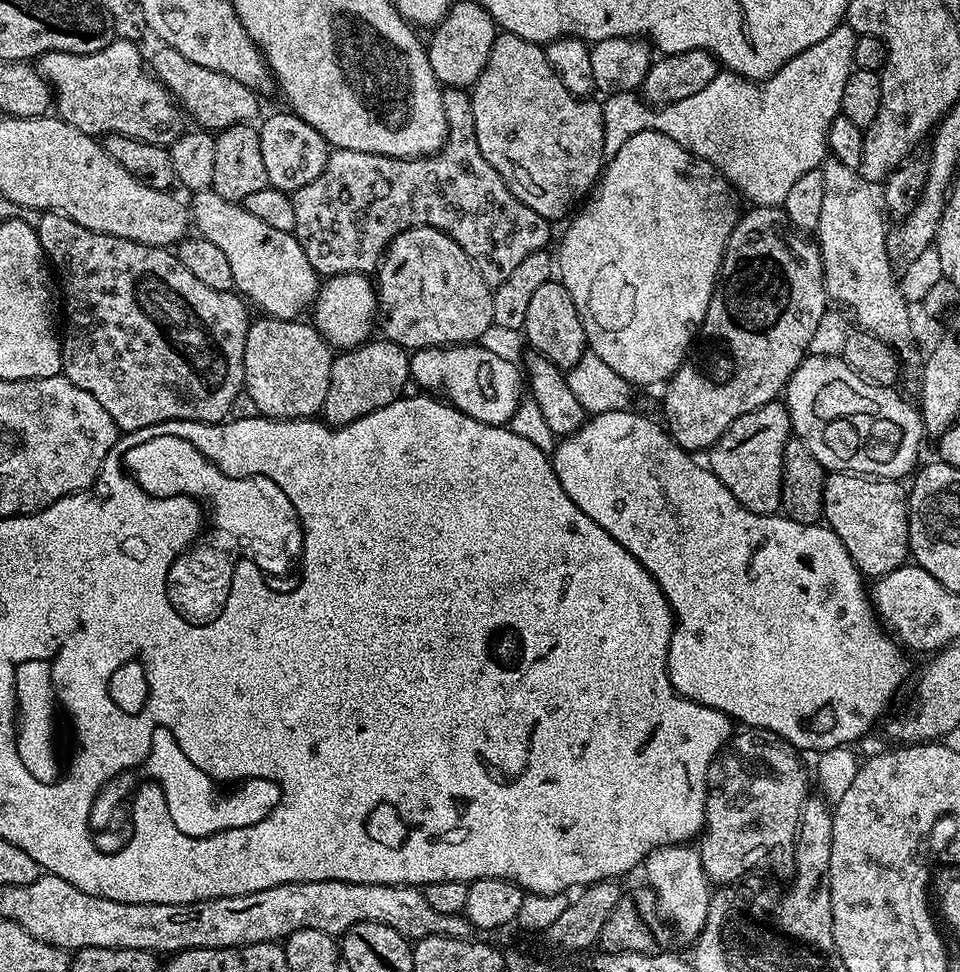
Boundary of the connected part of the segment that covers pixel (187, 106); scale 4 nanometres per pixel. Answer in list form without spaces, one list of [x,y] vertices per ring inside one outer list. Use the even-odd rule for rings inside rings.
[[[167,46],[157,47],[157,52],[150,56],[150,71],[161,84],[167,88],[172,99],[180,105],[189,117],[197,120],[204,130],[219,130],[252,124],[260,112],[261,97],[251,92],[242,82],[234,78],[226,78],[226,74],[218,74],[218,70],[206,70],[206,66],[198,66],[190,62],[190,58],[182,58],[178,50]]]

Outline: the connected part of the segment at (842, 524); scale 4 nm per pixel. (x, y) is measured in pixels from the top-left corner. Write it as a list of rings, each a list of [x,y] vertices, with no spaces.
[[[833,472],[824,478],[823,523],[832,529],[865,577],[879,578],[898,570],[909,559],[908,494],[900,480]]]

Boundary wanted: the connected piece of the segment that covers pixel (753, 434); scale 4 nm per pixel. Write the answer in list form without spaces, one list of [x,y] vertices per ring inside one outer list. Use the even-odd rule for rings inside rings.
[[[773,402],[742,414],[724,431],[722,438],[712,445],[707,453],[707,467],[712,473],[752,512],[759,516],[770,516],[781,511],[782,474],[784,473],[784,451],[786,442],[793,439],[792,419],[783,403]]]

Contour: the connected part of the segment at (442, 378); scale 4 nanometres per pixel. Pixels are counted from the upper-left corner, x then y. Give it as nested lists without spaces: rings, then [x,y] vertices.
[[[480,342],[449,344],[447,348],[417,348],[410,356],[410,376],[417,389],[436,394],[441,388],[447,403],[483,424],[504,426],[522,403],[522,372],[512,360]]]

